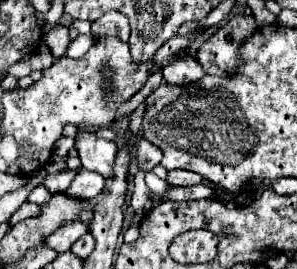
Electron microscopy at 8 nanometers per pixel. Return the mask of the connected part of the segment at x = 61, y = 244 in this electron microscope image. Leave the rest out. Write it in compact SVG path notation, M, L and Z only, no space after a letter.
M74 220L74 222L68 222L68 224L62 224L60 228L56 228L56 232L52 232L48 238L46 238L46 244L50 248L54 248L56 252L68 252L70 246L88 232L88 224L80 222L80 220Z

